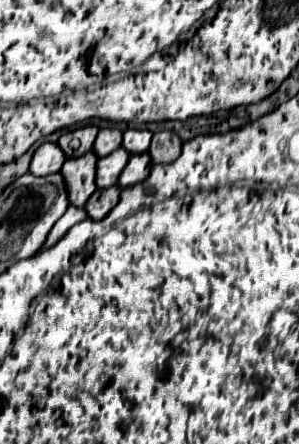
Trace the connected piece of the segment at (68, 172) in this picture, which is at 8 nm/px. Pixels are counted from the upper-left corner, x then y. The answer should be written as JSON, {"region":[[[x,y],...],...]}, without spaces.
{"region":[[[88,152],[80,158],[68,158],[60,170],[64,184],[66,184],[66,192],[68,192],[68,202],[72,206],[82,208],[86,204],[86,200],[92,196],[92,192],[96,190],[94,178],[96,178],[96,154]]]}

